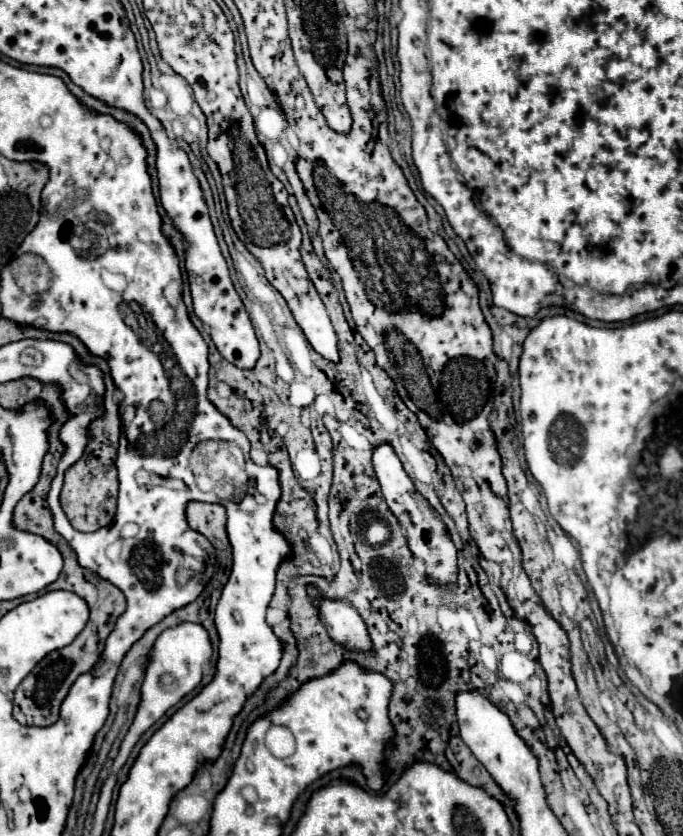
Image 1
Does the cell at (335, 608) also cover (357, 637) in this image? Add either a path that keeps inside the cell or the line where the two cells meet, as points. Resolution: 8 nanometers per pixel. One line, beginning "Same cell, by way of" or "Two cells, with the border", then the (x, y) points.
Same cell, by way of (349, 621)

